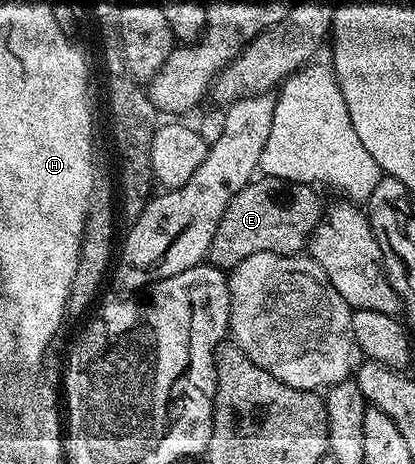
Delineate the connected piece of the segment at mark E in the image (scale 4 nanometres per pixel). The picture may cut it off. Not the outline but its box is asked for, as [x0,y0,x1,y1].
[208,180,323,272]

